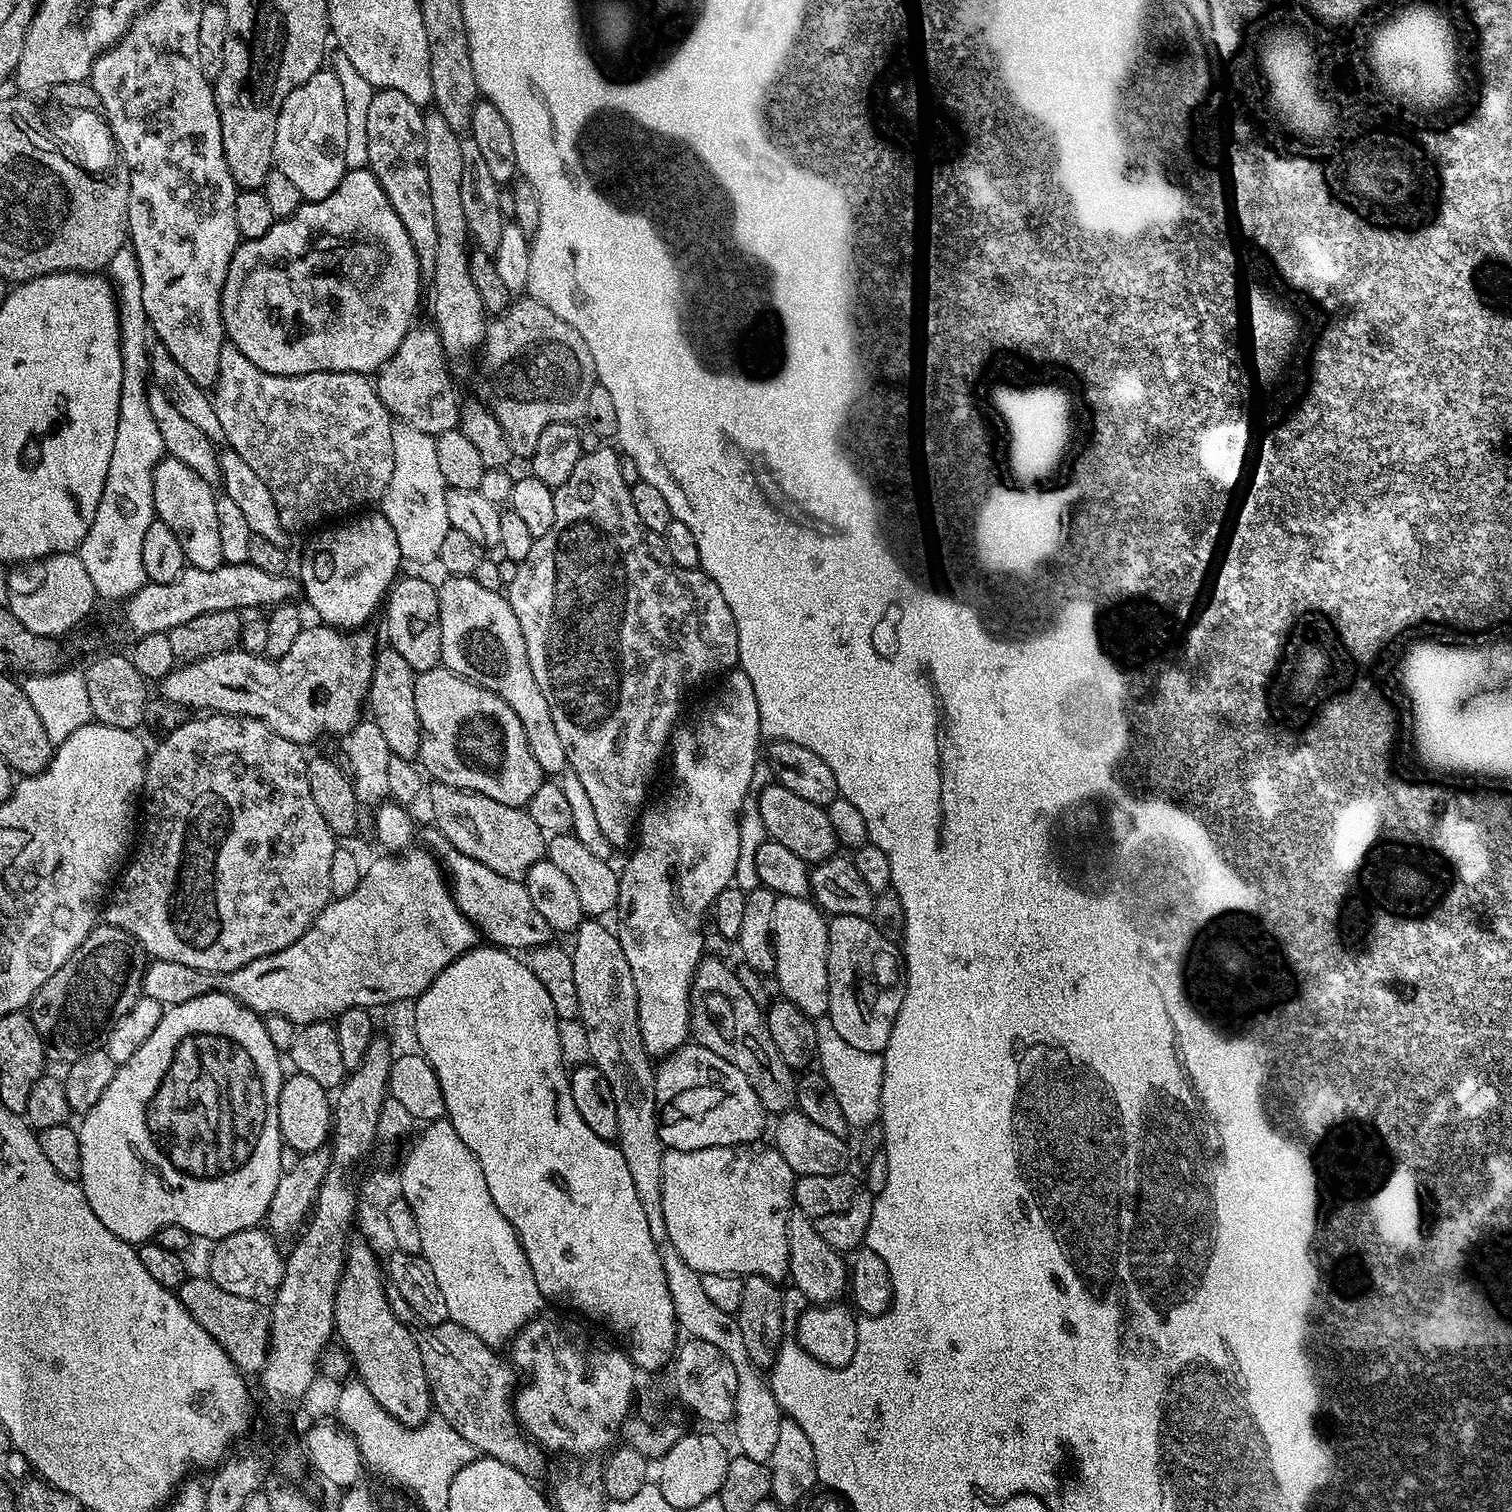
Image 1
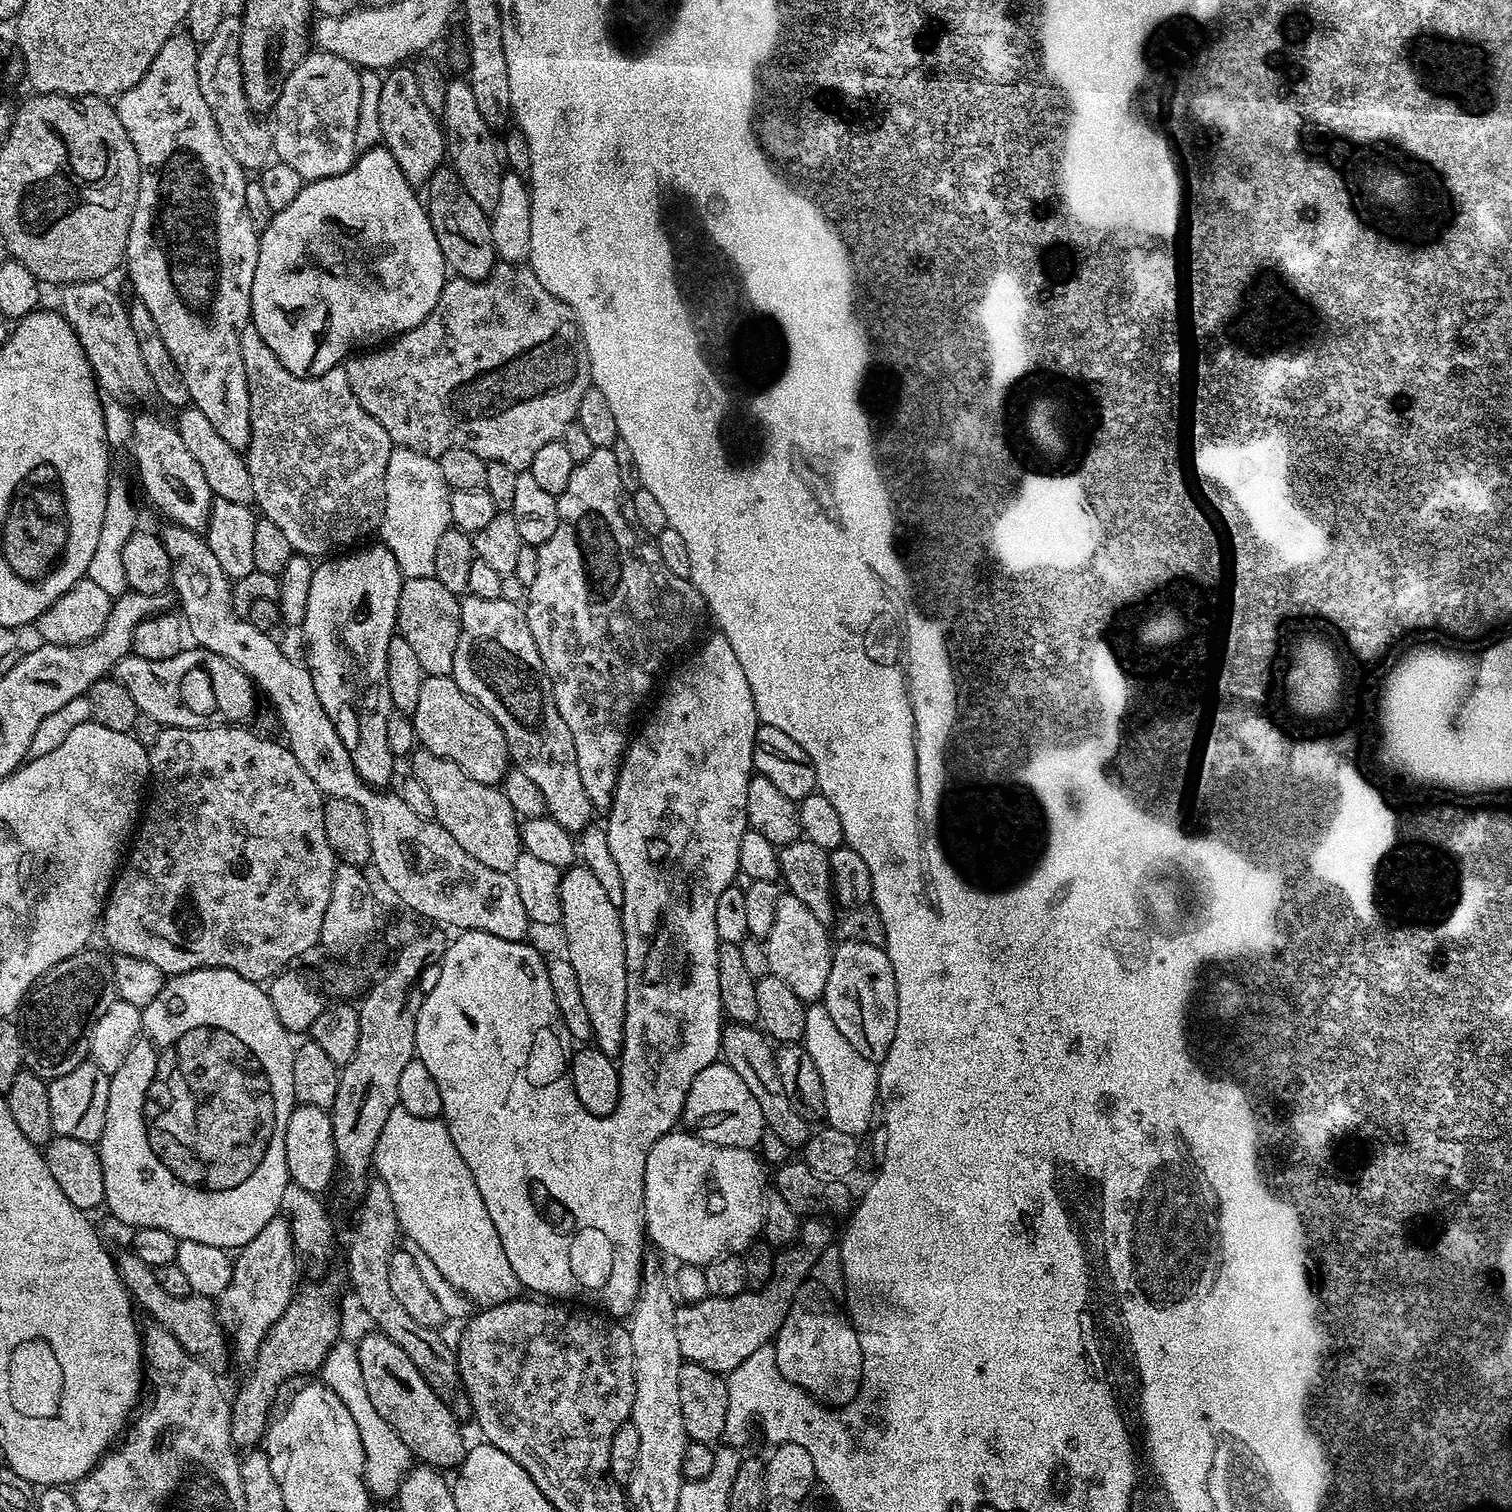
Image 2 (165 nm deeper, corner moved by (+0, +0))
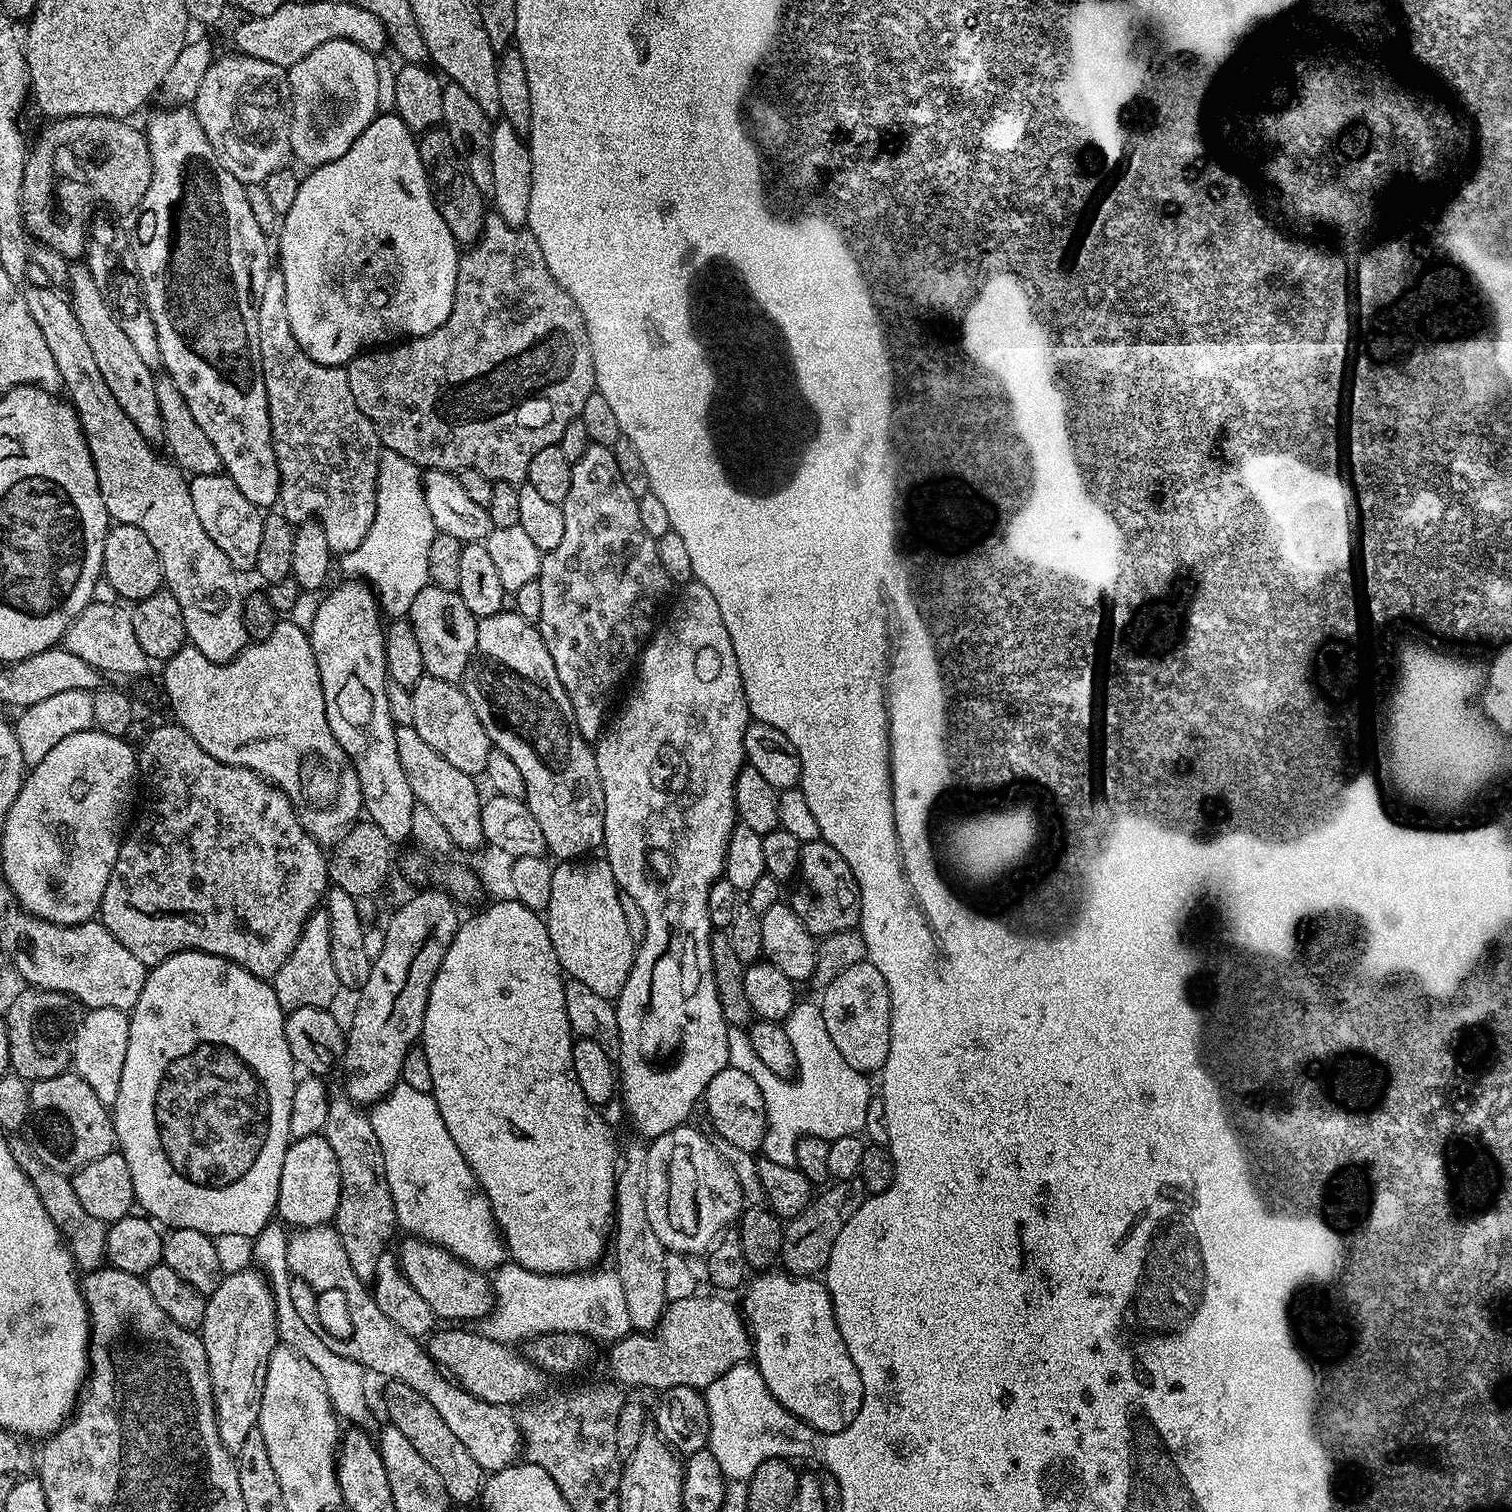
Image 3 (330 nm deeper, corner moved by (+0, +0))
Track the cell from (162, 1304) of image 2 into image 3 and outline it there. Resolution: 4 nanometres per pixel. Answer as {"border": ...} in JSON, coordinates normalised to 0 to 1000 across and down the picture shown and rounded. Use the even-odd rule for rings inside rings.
{"border":[[[11,750],[5,755],[7,761],[12,769],[12,771],[20,779],[20,782],[25,787],[25,792],[28,792],[28,798],[30,803],[33,803],[33,808],[40,815],[40,818],[45,824],[45,827],[48,829],[48,833],[54,842],[58,843],[67,838],[69,835],[70,831],[70,816],[71,810],[68,807],[62,806],[62,803],[59,803],[54,798],[54,795],[52,795],[52,790],[49,790],[49,784],[47,780],[43,776],[38,774],[33,774],[28,769],[28,766],[24,765],[24,760],[18,753],[15,754],[15,751]]]}

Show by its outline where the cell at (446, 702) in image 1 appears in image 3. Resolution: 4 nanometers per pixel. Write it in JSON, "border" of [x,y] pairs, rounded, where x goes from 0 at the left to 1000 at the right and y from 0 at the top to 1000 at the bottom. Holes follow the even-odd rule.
{"border":[[[282,446],[271,457],[274,464],[272,481],[279,485],[279,491],[282,491],[282,493],[287,493],[298,507],[308,513],[315,515],[320,511],[321,501],[324,501],[326,493],[306,454]]]}

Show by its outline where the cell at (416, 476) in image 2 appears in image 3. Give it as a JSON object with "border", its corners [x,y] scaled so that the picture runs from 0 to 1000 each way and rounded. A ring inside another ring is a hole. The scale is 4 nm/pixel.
{"border":[[[252,298],[247,345],[239,360],[224,368],[224,376],[228,378],[228,382],[240,382],[245,387],[255,408],[269,408],[274,396],[284,388],[283,367],[288,353],[287,343],[282,337],[278,310],[266,303],[266,300]]]}

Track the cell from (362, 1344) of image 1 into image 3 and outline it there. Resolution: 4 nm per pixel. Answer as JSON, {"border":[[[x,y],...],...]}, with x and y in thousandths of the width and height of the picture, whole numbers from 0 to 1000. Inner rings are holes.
{"border":[[[258,913],[253,917],[254,931],[257,933],[256,941],[266,946],[266,948],[269,948],[269,952],[273,955],[274,959],[276,959],[276,962],[279,962],[279,964],[282,964],[282,967],[284,967],[284,970],[290,972],[290,978],[292,978],[295,983],[297,993],[300,995],[317,993],[319,989],[319,972],[309,960],[308,956],[306,956],[306,953],[300,951],[298,943],[295,943],[292,938],[290,938],[290,933],[287,933],[287,930],[284,930],[284,927],[282,927],[282,925],[276,922],[276,919],[271,919],[271,917],[266,914]]]}

